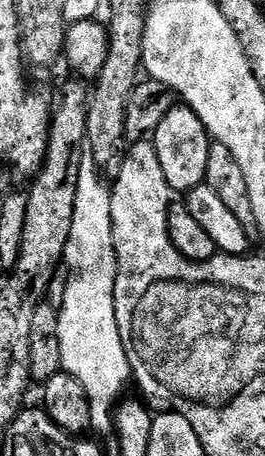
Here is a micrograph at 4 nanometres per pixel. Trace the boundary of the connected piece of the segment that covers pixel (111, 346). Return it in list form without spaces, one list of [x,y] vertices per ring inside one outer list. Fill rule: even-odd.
[[[86,157],[79,165],[79,189],[75,189],[75,217],[71,221],[71,237],[63,267],[69,270],[69,284],[65,287],[65,296],[59,302],[59,349],[61,366],[83,389],[87,389],[87,401],[91,401],[92,430],[101,435],[112,436],[115,431],[117,405],[126,394],[125,386],[130,386],[131,372],[123,341],[119,337],[119,325],[115,321],[115,273],[117,272],[117,254],[113,244],[113,226],[111,225],[110,184],[97,172],[93,160]]]

